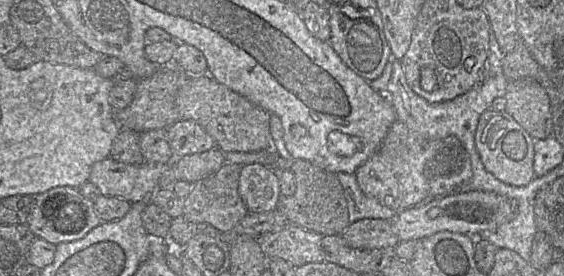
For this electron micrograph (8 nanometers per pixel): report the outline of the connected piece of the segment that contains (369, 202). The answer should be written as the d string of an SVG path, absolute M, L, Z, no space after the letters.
M337 173L349 211L349 223L365 218L392 220L398 213L382 205L376 198L366 196L360 189L355 174Z

